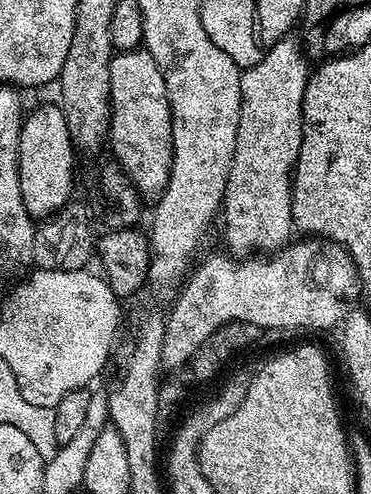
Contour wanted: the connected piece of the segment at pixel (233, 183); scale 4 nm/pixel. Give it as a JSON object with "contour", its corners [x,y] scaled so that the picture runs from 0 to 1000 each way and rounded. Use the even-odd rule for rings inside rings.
{"contour":[[[784,67],[765,71],[704,123],[663,138],[644,156],[650,229],[639,245],[633,308],[612,352],[612,381],[596,421],[596,443],[612,449],[612,492],[625,500],[620,506],[644,520],[666,520],[679,512],[739,512],[787,482],[784,372],[795,322],[806,316],[817,283],[817,198],[833,158],[833,119],[822,97],[790,73]]]}

